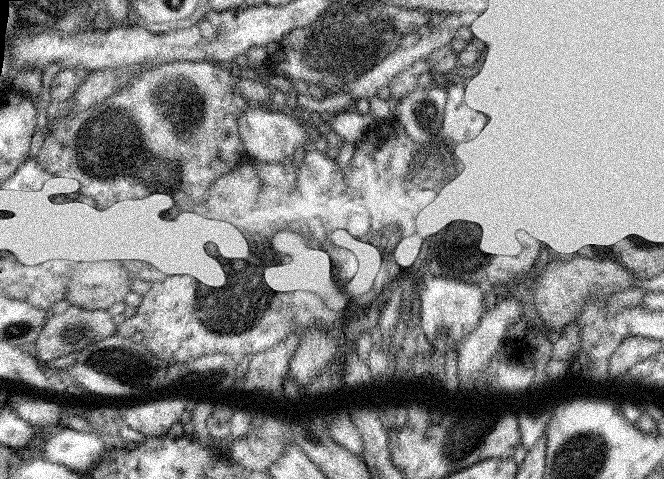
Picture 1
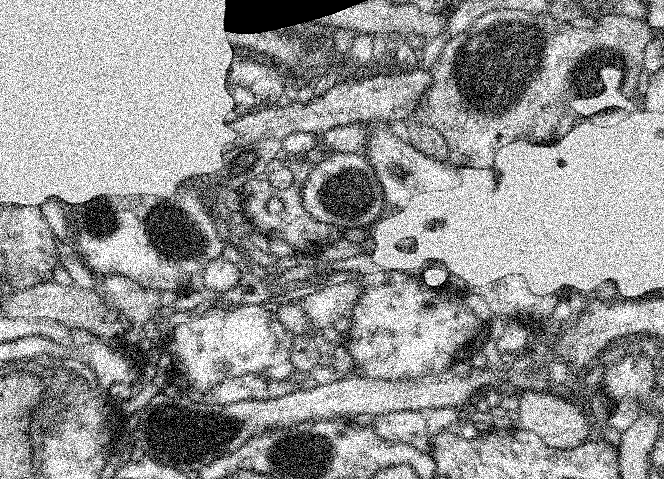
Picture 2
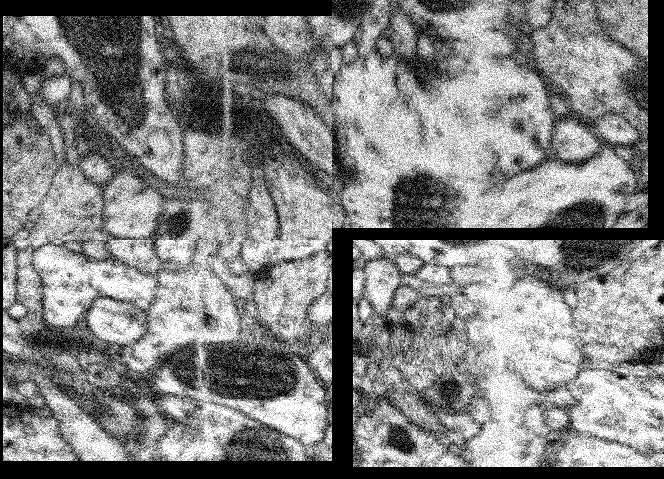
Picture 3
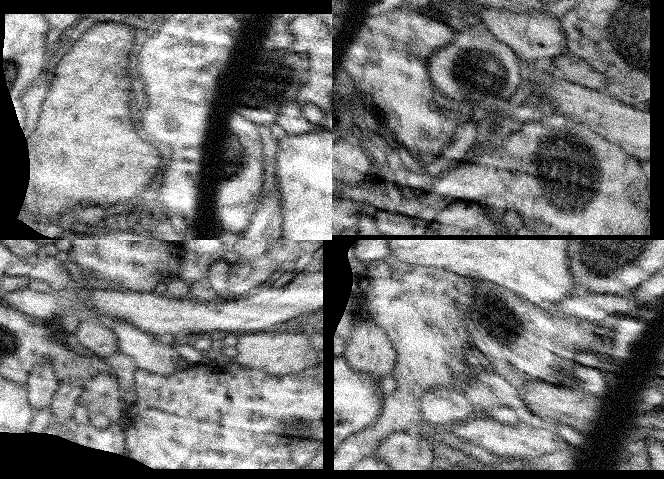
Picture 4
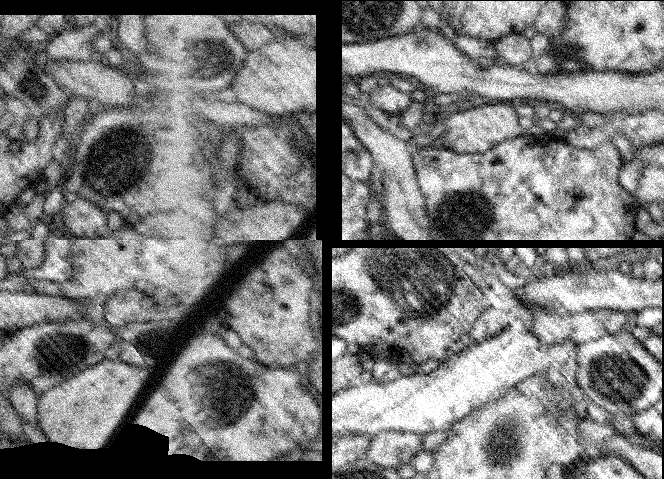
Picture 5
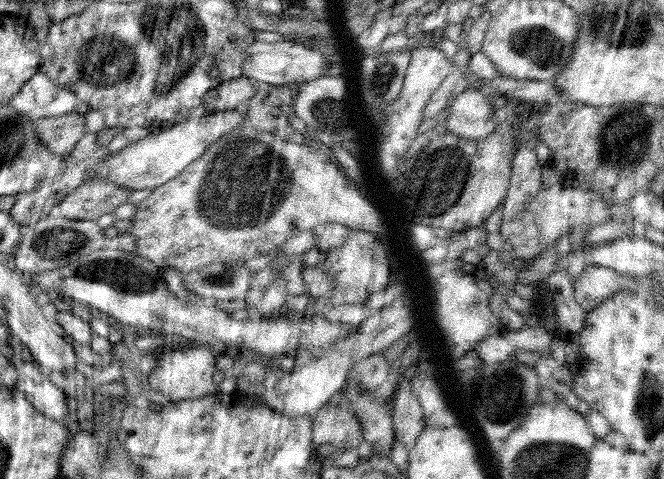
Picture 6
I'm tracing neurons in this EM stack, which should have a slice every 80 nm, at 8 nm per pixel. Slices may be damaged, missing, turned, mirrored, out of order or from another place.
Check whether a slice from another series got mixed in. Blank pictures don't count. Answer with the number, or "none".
3

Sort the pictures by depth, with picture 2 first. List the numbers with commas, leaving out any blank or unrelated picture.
2, 5, 4, 6, 1

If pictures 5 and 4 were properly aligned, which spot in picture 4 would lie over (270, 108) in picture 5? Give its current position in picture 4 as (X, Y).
(521, 287)

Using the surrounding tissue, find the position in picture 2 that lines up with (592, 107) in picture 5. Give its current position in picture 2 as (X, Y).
(449, 400)

